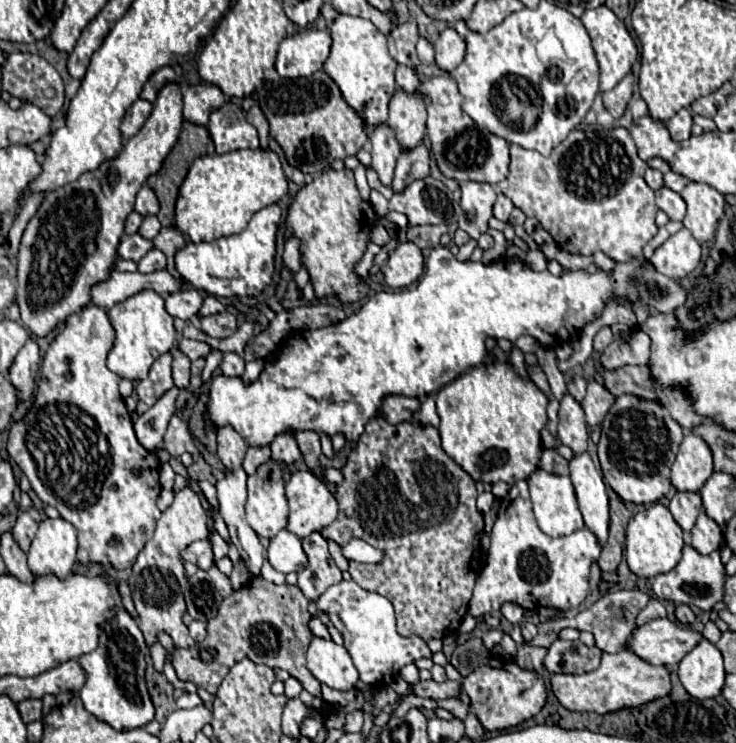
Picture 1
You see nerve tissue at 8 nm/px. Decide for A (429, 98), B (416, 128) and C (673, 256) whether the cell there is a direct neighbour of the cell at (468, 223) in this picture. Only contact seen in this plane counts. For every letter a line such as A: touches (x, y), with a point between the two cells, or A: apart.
A: touches (478, 181)
B: apart
C: apart

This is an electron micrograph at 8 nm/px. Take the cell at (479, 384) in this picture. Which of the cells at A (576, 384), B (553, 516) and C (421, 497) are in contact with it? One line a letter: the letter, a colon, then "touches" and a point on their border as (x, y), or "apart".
A: apart
B: touches (532, 472)
C: touches (453, 458)

